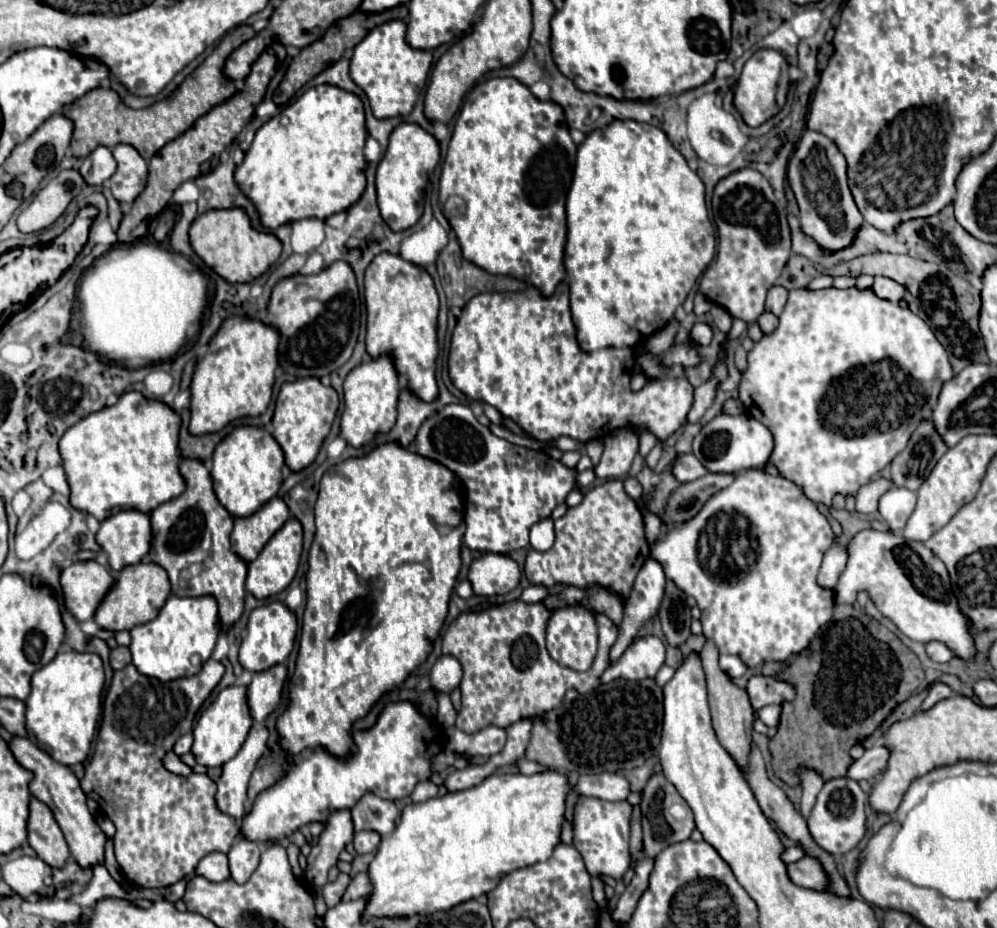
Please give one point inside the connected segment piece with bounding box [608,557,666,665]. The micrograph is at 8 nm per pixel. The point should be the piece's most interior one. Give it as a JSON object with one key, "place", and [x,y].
{"place":[648,590]}

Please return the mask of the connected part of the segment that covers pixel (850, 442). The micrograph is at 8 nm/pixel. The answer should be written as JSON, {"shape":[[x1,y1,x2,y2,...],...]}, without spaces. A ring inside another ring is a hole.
{"shape":[[796,289,788,295,778,329,764,335,748,353,748,369,742,373,740,399,744,401,746,413,774,433,770,461,780,469,780,475,800,485,806,497,814,503,830,507,836,493,856,495,862,485,904,451,916,425,932,415,940,387,950,377,952,367,946,349,940,345,932,329,910,309,876,297,872,289],[832,389,848,393,846,421,852,423,852,429,828,429,824,425,822,405]]}

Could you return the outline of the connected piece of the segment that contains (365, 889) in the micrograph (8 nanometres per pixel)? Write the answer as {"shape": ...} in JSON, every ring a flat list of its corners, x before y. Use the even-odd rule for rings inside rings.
{"shape":[[358,873,356,877,352,877,350,885,346,887,342,901,352,901,352,899,364,897,364,895,368,895,368,893,370,893,370,881,368,881,368,875,366,875,366,873]]}

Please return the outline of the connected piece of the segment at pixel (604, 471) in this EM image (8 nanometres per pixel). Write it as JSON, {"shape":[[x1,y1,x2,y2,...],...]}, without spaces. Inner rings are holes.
{"shape":[[618,429,616,433,600,437,604,443,604,453,600,463,594,467,598,479,618,479,626,475,634,455,638,453,638,437,632,429]]}

